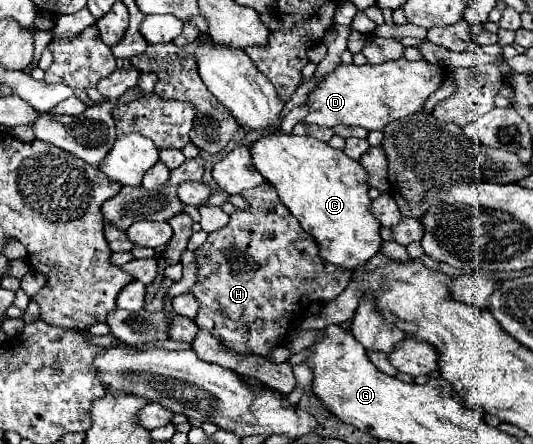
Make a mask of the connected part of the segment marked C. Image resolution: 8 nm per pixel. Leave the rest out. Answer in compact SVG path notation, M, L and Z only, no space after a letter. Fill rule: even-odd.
M285 132L259 136L251 144L253 166L275 186L281 202L301 222L301 228L315 236L319 254L343 268L359 268L381 248L381 224L371 216L365 184L365 170L359 162L345 156L343 150L331 148L313 136L295 136ZM351 174L355 184L345 184L343 176Z

